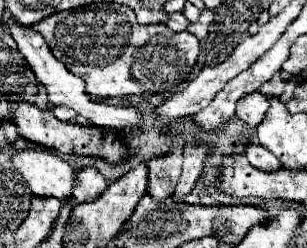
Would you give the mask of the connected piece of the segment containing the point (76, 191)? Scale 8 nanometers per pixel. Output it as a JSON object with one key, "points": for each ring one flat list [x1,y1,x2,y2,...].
{"points":[[85,168,77,172,75,184,73,184,73,198,77,202,93,202,97,200,107,188,107,180,103,174,95,168]]}

